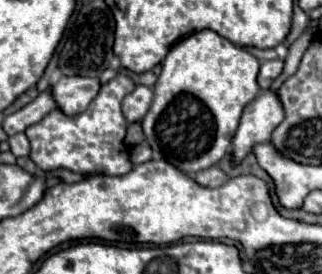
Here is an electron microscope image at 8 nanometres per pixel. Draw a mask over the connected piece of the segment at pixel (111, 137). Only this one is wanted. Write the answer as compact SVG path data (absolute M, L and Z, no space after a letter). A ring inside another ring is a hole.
M117 75L107 85L101 87L97 97L89 107L75 115L65 117L61 111L51 111L39 123L25 129L25 135L31 141L31 159L33 163L49 173L55 169L69 169L75 173L105 173L105 175L125 175L131 171L129 151L123 145L127 121L121 113L121 101L135 89L135 83L127 75Z

